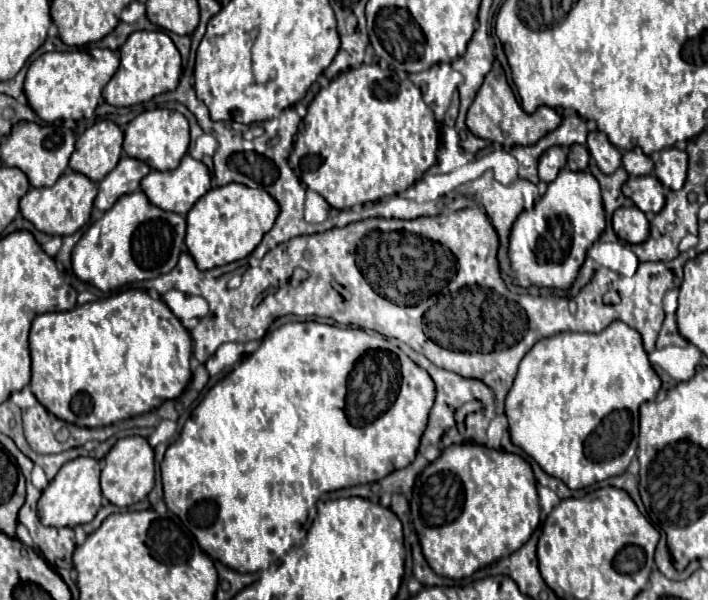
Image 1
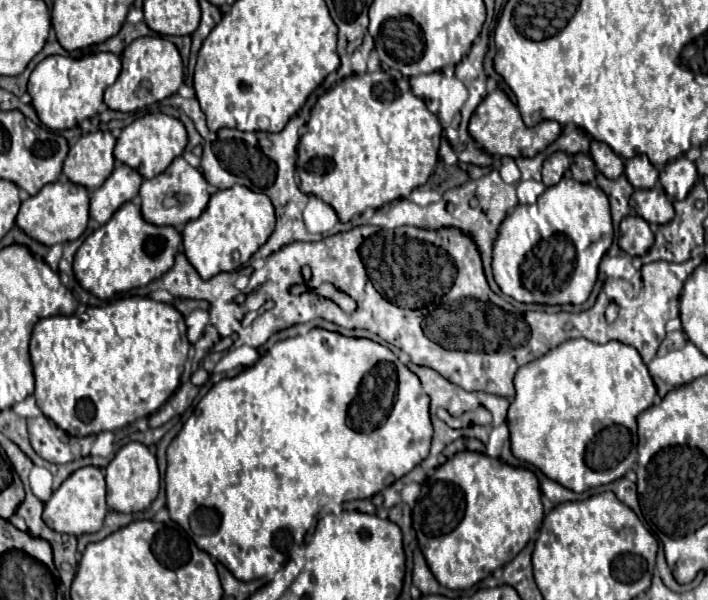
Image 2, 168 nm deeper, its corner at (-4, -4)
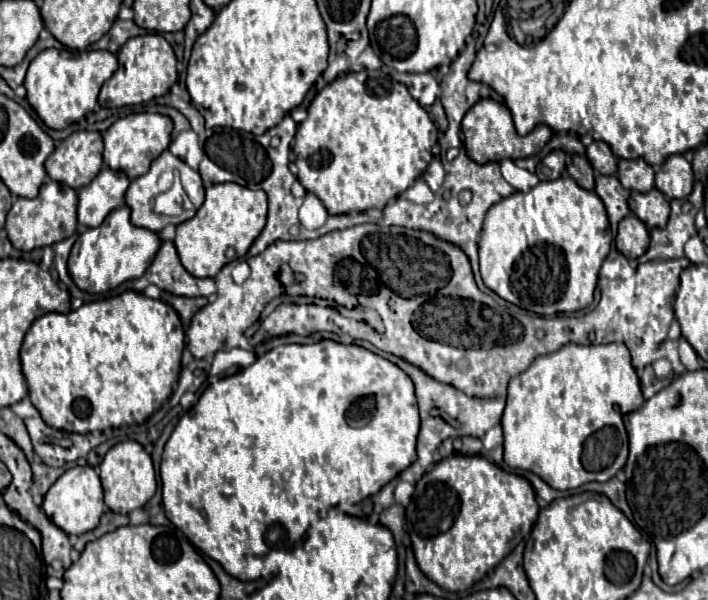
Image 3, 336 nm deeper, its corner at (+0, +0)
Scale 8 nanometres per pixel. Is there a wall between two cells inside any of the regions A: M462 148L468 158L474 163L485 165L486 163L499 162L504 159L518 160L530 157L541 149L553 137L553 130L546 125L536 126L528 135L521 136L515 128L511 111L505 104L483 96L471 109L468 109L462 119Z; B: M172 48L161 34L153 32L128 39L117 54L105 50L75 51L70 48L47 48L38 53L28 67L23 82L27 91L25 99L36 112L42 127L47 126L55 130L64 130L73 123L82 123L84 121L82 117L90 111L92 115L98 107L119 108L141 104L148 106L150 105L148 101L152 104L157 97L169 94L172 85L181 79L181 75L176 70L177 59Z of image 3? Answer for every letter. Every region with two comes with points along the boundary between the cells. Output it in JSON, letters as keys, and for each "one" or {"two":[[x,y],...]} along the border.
{"A":"one","B":{"two":[[117,54],[118,65],[116,70],[99,89],[98,106]]}}

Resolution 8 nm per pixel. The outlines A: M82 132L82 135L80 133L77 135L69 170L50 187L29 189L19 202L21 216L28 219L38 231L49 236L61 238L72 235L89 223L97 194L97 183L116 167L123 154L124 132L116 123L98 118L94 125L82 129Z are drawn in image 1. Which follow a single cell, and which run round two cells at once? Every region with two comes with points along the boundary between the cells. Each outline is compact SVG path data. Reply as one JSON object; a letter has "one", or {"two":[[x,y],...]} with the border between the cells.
{"A":{"two":[[69,170],[85,174],[96,184]]}}

